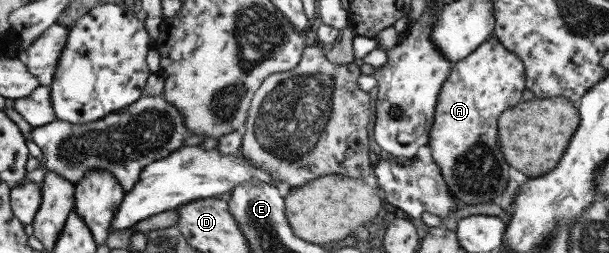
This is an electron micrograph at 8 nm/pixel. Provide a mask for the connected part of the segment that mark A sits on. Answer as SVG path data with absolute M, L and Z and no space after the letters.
M497 38L483 42L465 59L452 64L450 74L443 82L434 111L434 120L429 132L428 146L433 161L439 166L443 179L447 182L447 190L453 200L464 205L498 202L499 195L507 189L507 171L509 165L497 147L498 117L510 107L521 102L526 89L526 73L524 62L518 55L509 51Z

